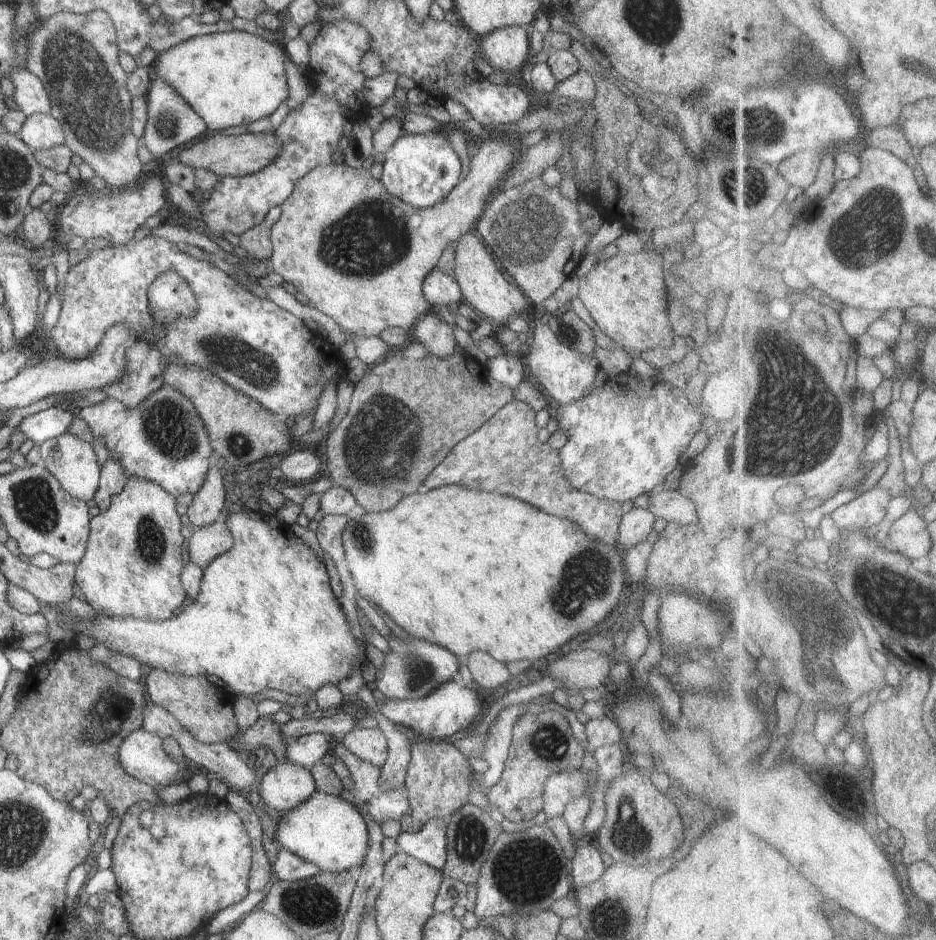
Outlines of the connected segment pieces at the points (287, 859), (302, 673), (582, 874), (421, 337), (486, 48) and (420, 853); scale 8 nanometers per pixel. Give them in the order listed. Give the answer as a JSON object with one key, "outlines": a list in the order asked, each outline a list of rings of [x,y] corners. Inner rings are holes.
{"outlines":[[[[280,847],[276,862],[271,868],[276,881],[298,881],[313,878],[322,872],[316,864],[303,860],[283,847]]],[[[234,504],[224,513],[225,515],[222,519],[233,536],[232,548],[218,556],[218,558],[215,558],[203,570],[199,595],[192,604],[187,604],[184,611],[180,610],[180,614],[177,616],[174,615],[163,621],[139,619],[136,617],[119,617],[118,615],[107,615],[106,613],[97,612],[93,620],[78,621],[74,625],[74,636],[86,634],[86,636],[94,639],[98,644],[105,646],[114,653],[135,658],[140,664],[146,664],[146,666],[150,666],[152,669],[160,669],[185,677],[218,676],[230,688],[234,688],[237,695],[247,697],[251,697],[253,694],[268,688],[276,689],[300,697],[301,699],[309,699],[312,694],[315,694],[315,691],[324,685],[337,686],[340,681],[352,676],[355,671],[355,663],[361,656],[361,646],[352,632],[352,627],[348,622],[340,599],[332,591],[325,561],[318,557],[317,553],[306,545],[300,536],[292,531],[291,525],[282,522],[277,516],[265,514],[261,510],[245,511],[241,507],[235,507]]],[[[592,840],[577,844],[577,851],[572,859],[572,888],[579,889],[600,878],[607,869],[600,858],[601,851]]],[[[437,311],[428,312],[415,324],[411,334],[424,345],[430,355],[436,355],[441,359],[451,357],[458,344],[454,339],[453,328],[440,320]]],[[[512,25],[490,31],[478,38],[482,56],[496,69],[510,73],[529,61],[527,25]]],[[[430,818],[418,832],[401,832],[395,839],[399,851],[442,870],[447,860],[447,824],[442,818]]]]}

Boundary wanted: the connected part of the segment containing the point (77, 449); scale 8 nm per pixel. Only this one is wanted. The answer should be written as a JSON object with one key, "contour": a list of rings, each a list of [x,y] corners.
{"contour":[[[68,432],[40,442],[40,464],[45,466],[52,476],[60,482],[62,488],[74,498],[84,501],[92,500],[99,487],[101,467],[98,465],[93,443],[80,440]]]}

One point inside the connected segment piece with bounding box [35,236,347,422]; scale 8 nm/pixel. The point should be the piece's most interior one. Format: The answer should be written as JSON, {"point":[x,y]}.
{"point":[267,353]}

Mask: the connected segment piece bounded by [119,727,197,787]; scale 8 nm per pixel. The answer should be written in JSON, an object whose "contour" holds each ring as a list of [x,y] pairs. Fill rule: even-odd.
{"contour":[[[142,727],[128,733],[128,736],[123,738],[119,746],[119,761],[121,767],[130,776],[152,787],[173,785],[176,780],[184,778],[188,772],[194,773],[197,771],[187,760],[176,762],[173,758],[170,758],[164,752],[162,739]]]}

